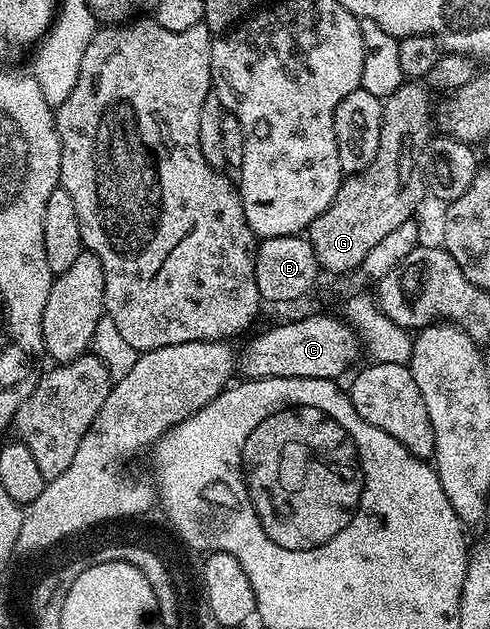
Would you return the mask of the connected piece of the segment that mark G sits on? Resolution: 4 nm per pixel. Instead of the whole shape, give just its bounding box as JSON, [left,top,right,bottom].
[305,80,433,276]

